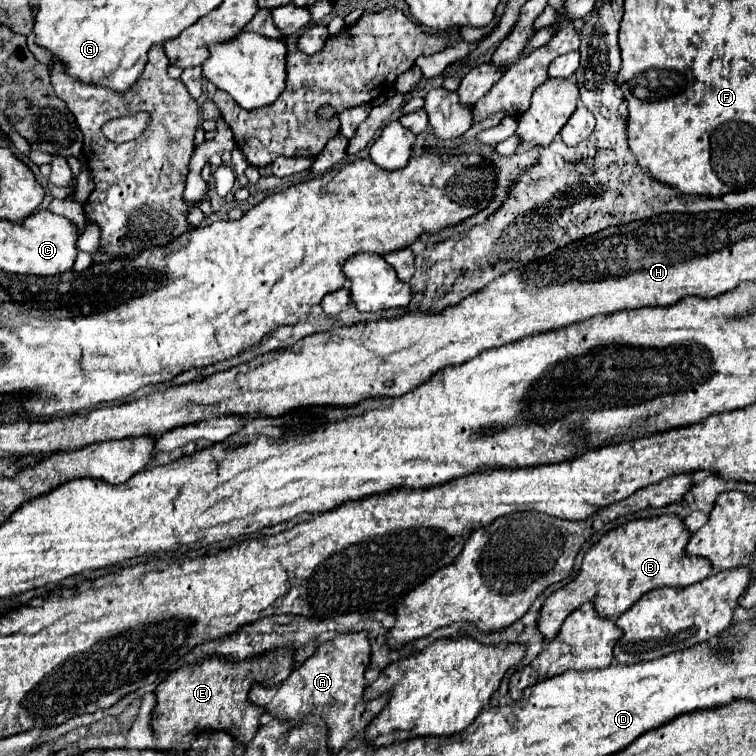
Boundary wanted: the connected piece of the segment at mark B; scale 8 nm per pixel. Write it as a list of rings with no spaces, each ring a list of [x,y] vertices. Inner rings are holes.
[[[675,514],[631,520],[623,526],[613,528],[587,550],[579,574],[563,588],[547,596],[541,606],[537,630],[545,642],[549,642],[553,636],[557,636],[561,622],[585,602],[591,602],[595,606],[597,616],[615,620],[649,590],[663,586],[691,586],[705,580],[711,574],[711,564],[705,558],[689,558],[685,554],[687,542],[689,532],[683,520],[679,520]]]

